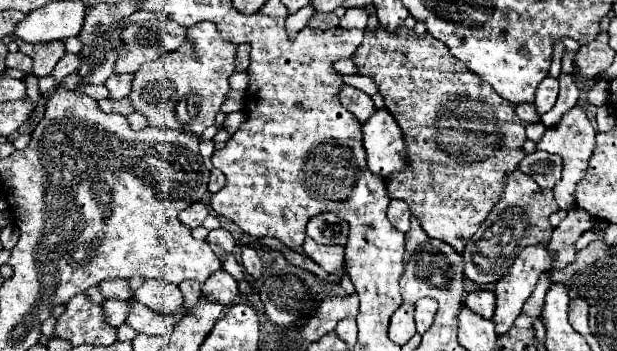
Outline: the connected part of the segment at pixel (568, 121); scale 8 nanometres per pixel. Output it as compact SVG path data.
M576 105L572 107L570 111L566 111L560 119L560 123L556 125L556 131L546 131L544 137L538 141L538 147L548 151L548 153L556 153L562 157L564 161L564 168L562 171L561 179L555 184L553 191L556 203L560 209L574 209L574 193L576 193L576 183L584 177L584 171L588 167L588 159L592 155L592 147L594 147L594 137L596 137L596 131L586 115L586 111Z

